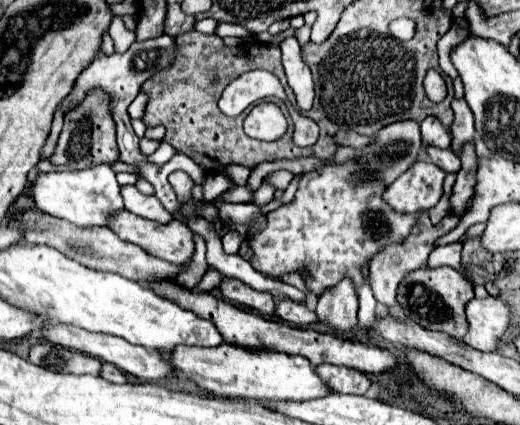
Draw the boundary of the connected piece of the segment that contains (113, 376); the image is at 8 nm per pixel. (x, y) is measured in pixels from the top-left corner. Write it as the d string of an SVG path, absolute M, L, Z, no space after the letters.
M102 364L100 376L102 376L104 380L108 380L108 382L114 382L114 384L126 384L124 374L122 374L116 366L112 366L112 364Z

